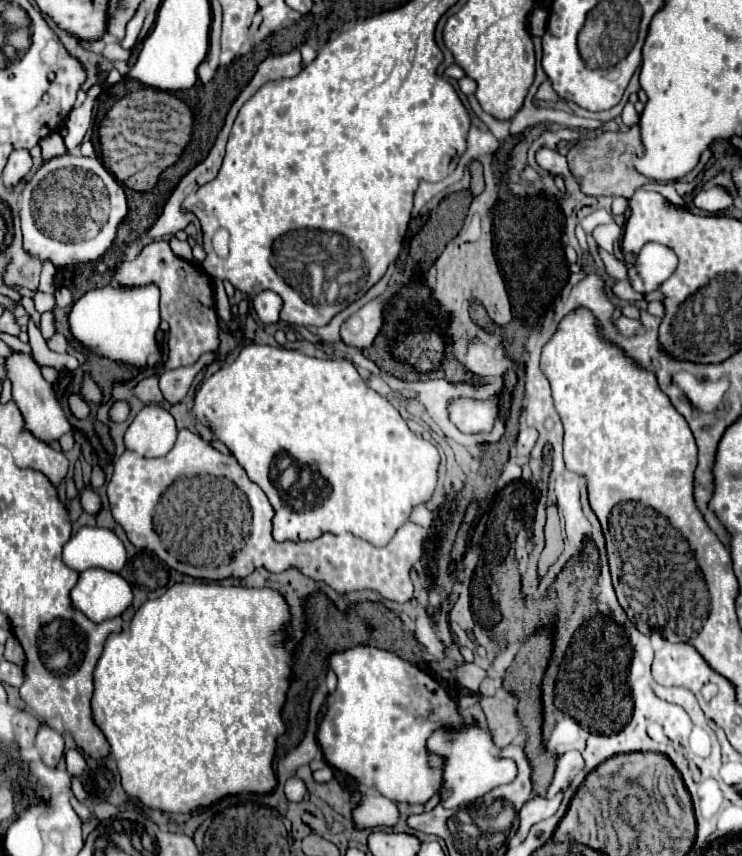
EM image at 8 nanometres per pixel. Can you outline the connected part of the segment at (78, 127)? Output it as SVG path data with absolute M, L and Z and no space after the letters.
M93 85L87 91L89 91L87 101L84 101L79 109L72 109L65 121L65 127L68 129L65 146L68 151L75 149L79 143L83 142L85 131L91 125L91 111L93 111L95 100L101 94L101 85Z

